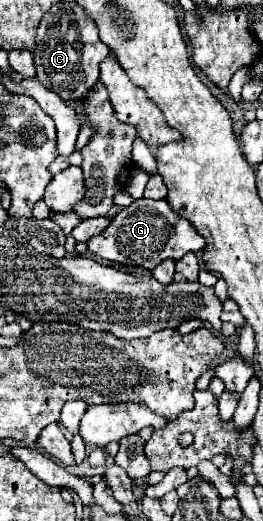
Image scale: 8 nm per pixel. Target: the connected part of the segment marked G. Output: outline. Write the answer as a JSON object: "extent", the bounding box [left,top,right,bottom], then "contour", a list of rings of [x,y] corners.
{"extent":[87,200,205,270],"contour":[[[135,200],[131,206],[123,208],[107,230],[87,242],[87,250],[103,260],[113,260],[121,266],[139,266],[153,270],[153,266],[163,260],[179,260],[187,252],[201,252],[205,248],[205,238],[191,226],[189,220],[173,214],[167,200]]]}

